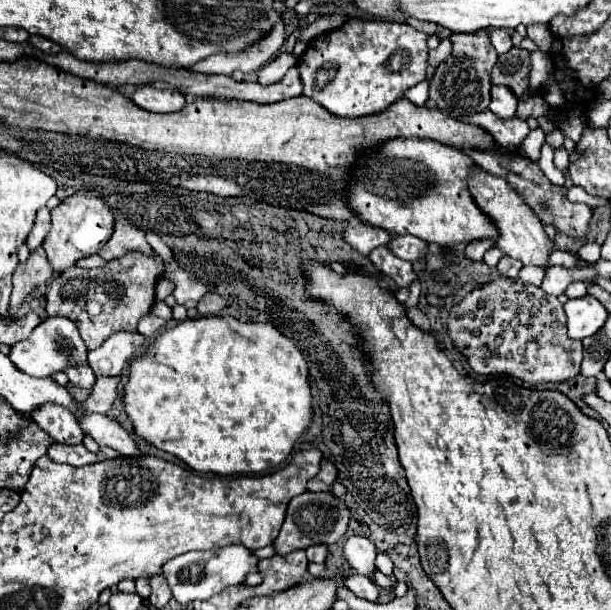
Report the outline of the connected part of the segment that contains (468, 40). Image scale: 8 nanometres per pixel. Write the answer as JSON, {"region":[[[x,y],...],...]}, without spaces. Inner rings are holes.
{"region":[[[480,30],[474,34],[452,34],[452,54],[444,62],[440,62],[432,82],[430,82],[430,98],[434,100],[436,108],[450,114],[478,114],[488,108],[490,102],[490,72],[498,60],[494,46],[488,40],[488,32]]]}

